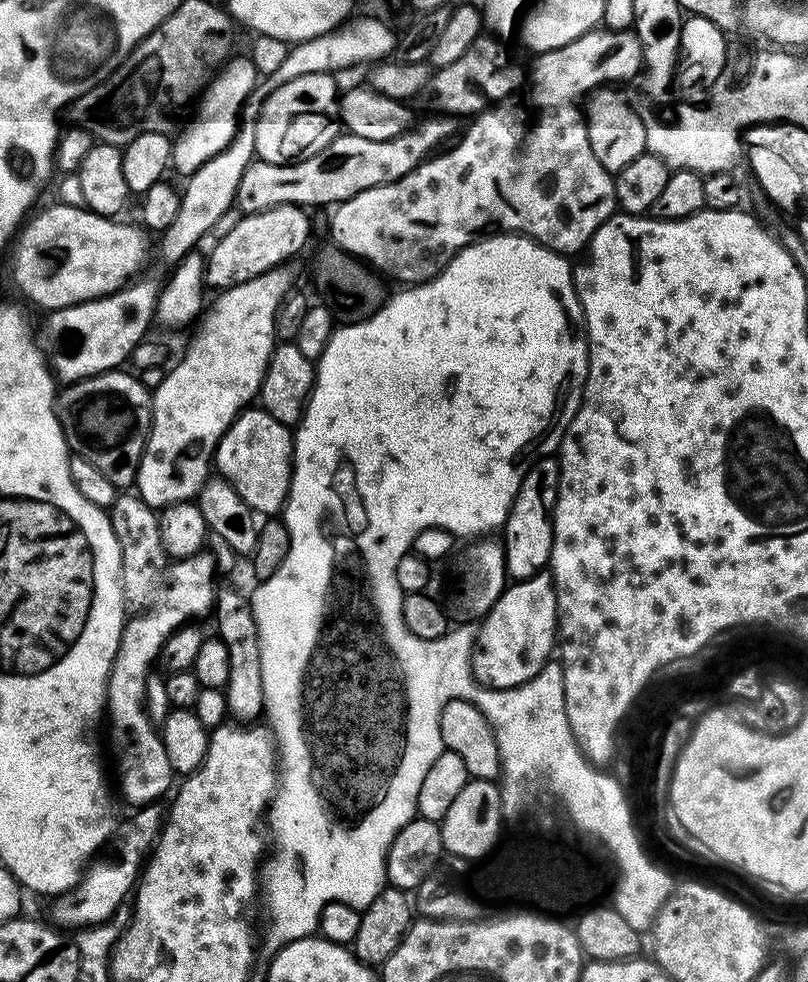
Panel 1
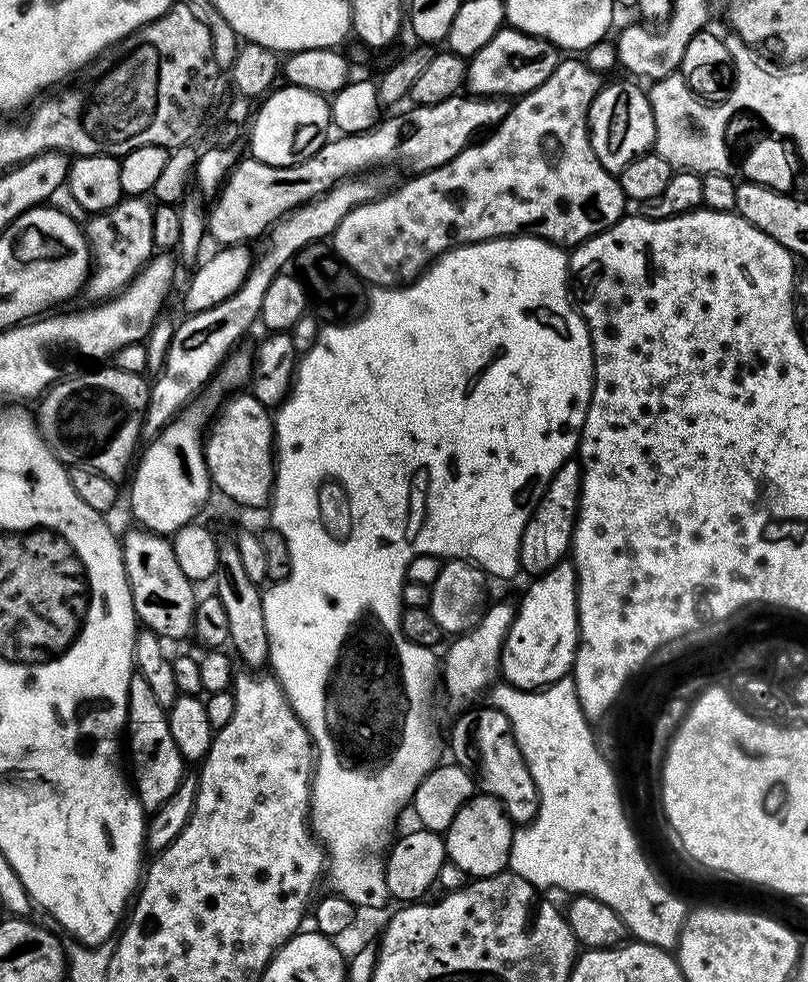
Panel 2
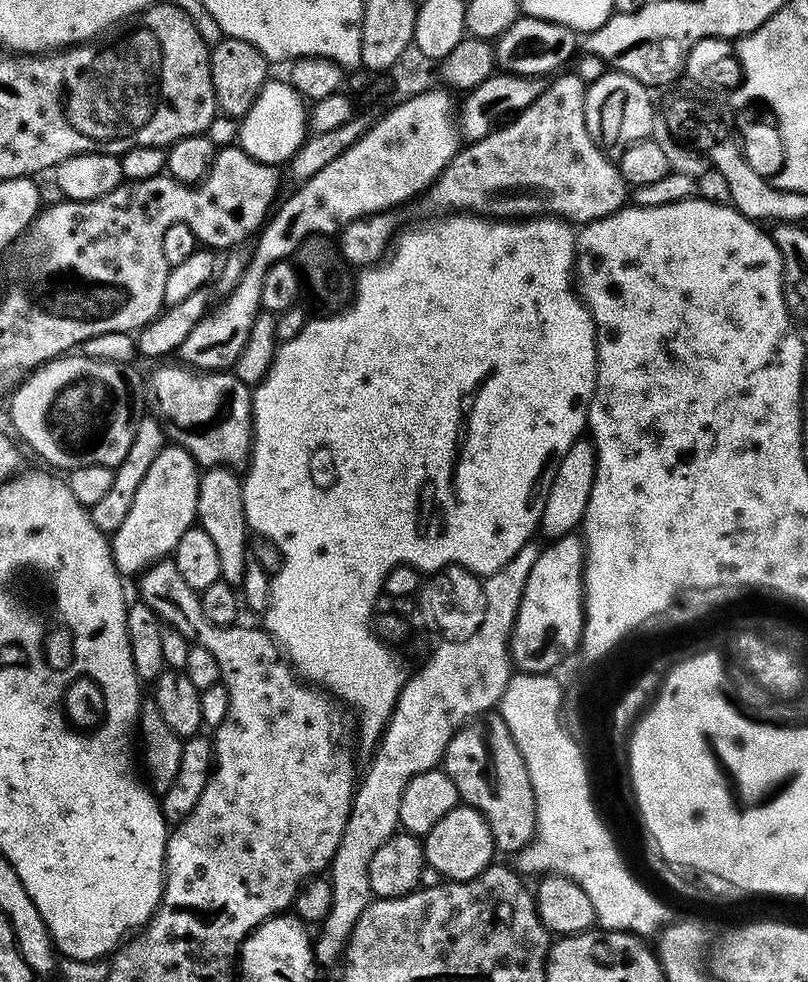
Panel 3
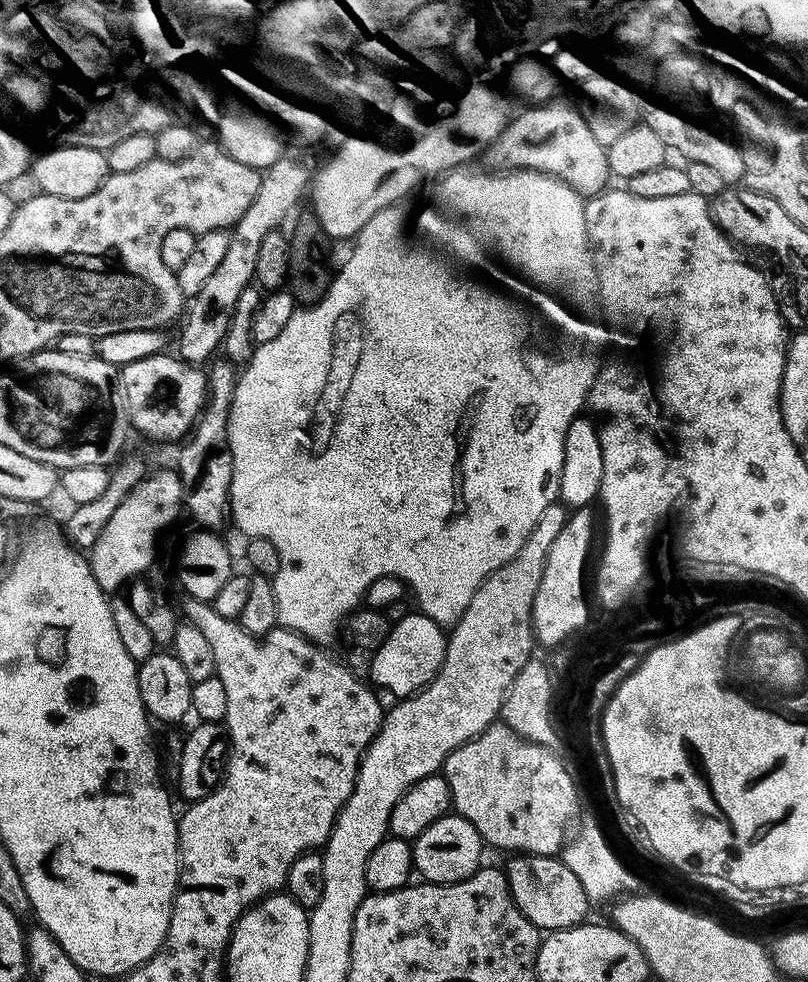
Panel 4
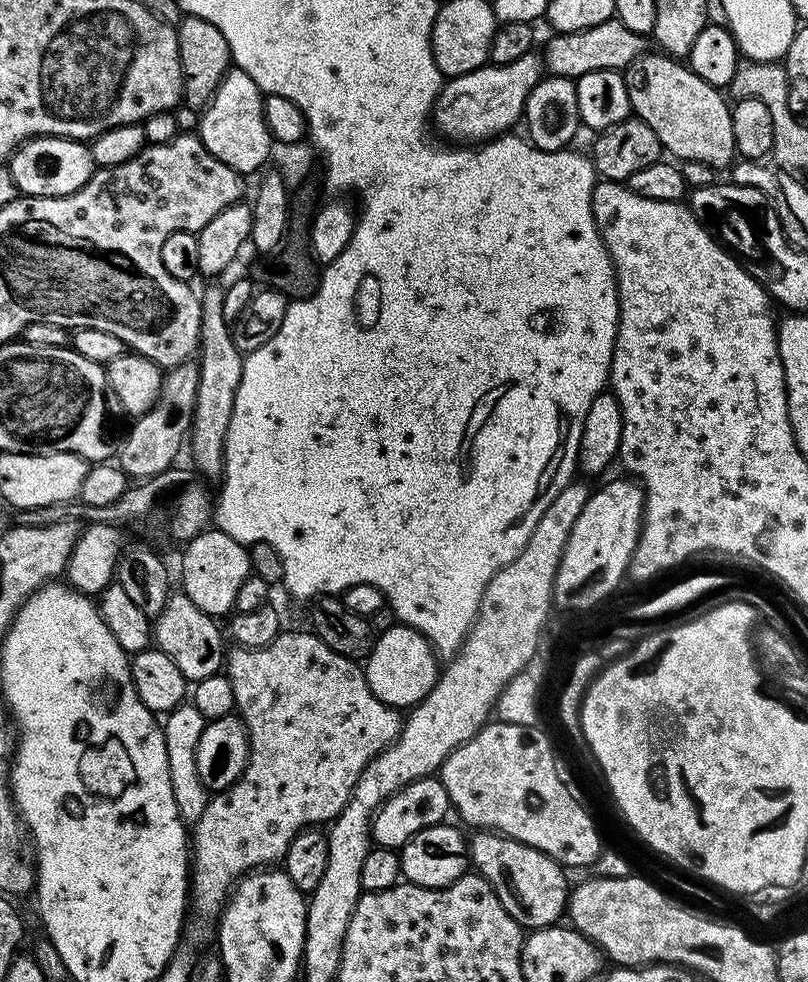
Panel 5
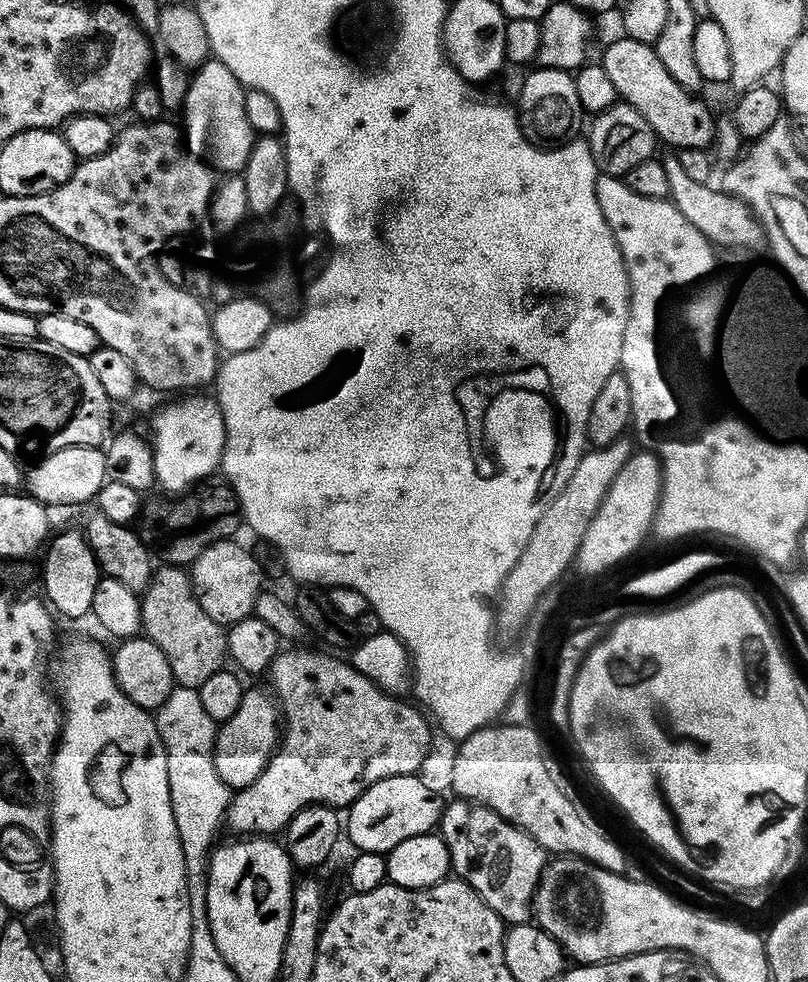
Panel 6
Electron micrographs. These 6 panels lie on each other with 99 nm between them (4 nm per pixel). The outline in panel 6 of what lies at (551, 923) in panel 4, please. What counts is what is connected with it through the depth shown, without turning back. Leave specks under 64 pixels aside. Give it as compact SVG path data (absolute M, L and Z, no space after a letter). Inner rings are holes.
M459 798L453 799L453 804L449 803L444 809L443 816L440 817L438 825L439 835L444 837L448 849L450 850L450 858L452 859L451 871L455 873L459 879L465 880L466 883L486 902L486 906L490 906L490 910L494 910L500 915L501 920L505 925L511 926L515 924L527 924L533 919L534 916L534 901L536 899L536 887L540 881L540 875L544 872L544 866L548 863L550 856L549 853L544 851L544 847L537 842L533 836L526 834L517 828L515 824L508 823L506 818L502 818L494 810L490 810L485 804L473 804L470 800L462 800Z

